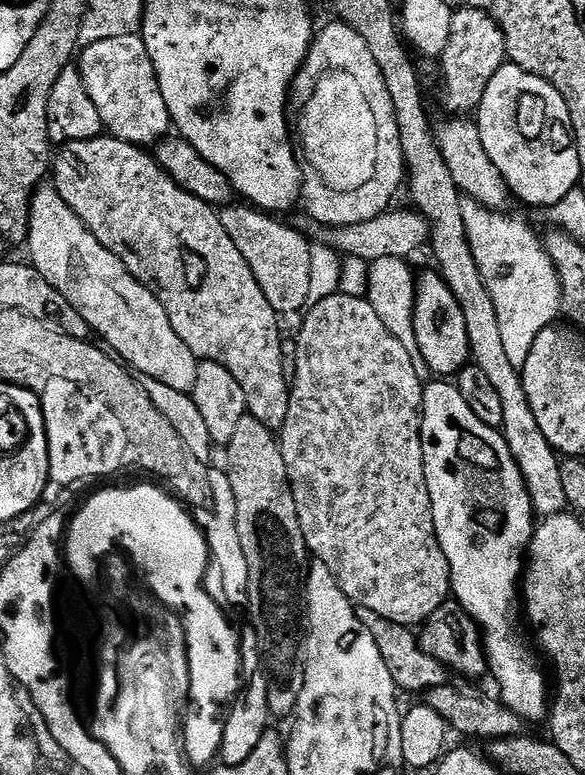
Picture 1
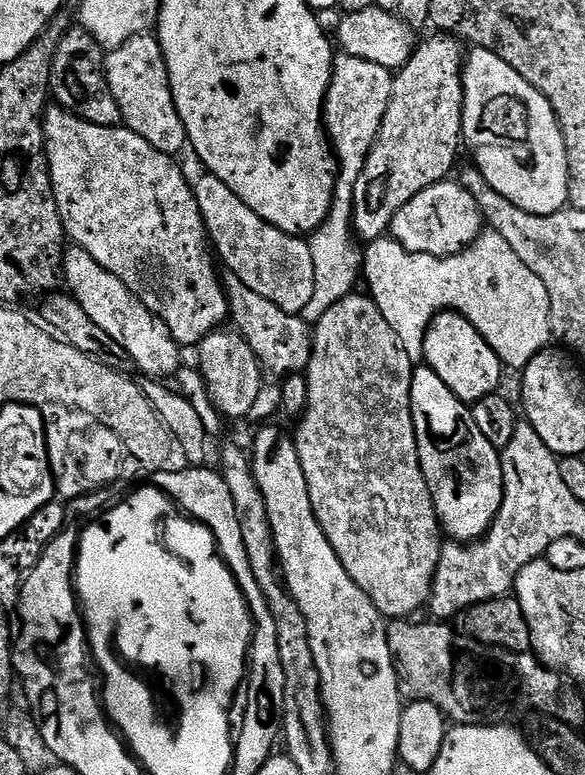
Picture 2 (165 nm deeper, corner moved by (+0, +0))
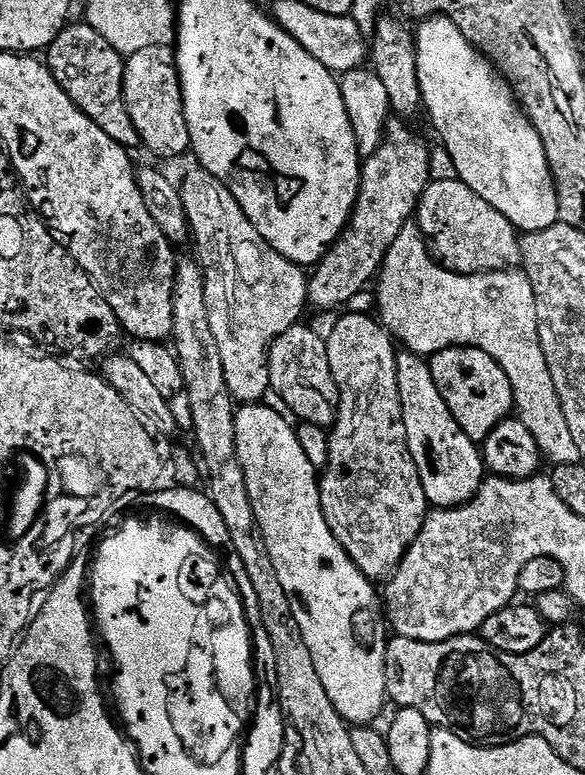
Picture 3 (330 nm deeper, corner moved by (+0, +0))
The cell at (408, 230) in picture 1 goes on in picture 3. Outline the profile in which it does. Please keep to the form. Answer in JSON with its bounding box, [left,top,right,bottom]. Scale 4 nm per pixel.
[414,179,522,270]

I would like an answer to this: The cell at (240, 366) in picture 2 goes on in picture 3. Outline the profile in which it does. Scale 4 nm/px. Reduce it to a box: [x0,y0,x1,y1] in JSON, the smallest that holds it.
[182,166,309,402]

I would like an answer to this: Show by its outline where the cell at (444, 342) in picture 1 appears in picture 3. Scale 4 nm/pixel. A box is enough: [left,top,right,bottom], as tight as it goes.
[430,343,513,442]

